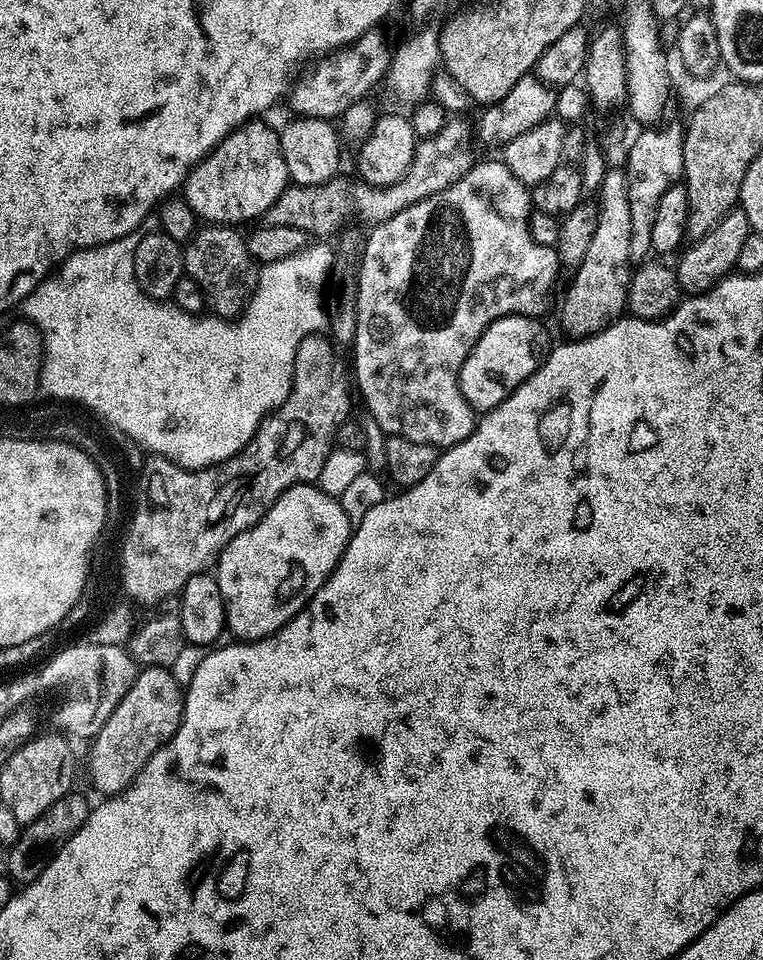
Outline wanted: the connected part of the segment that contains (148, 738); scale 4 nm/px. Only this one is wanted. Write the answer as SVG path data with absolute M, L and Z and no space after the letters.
M144 668L137 671L126 698L114 706L106 726L92 737L88 752L88 780L101 797L118 796L134 782L146 762L178 730L184 717L185 689L168 668Z

